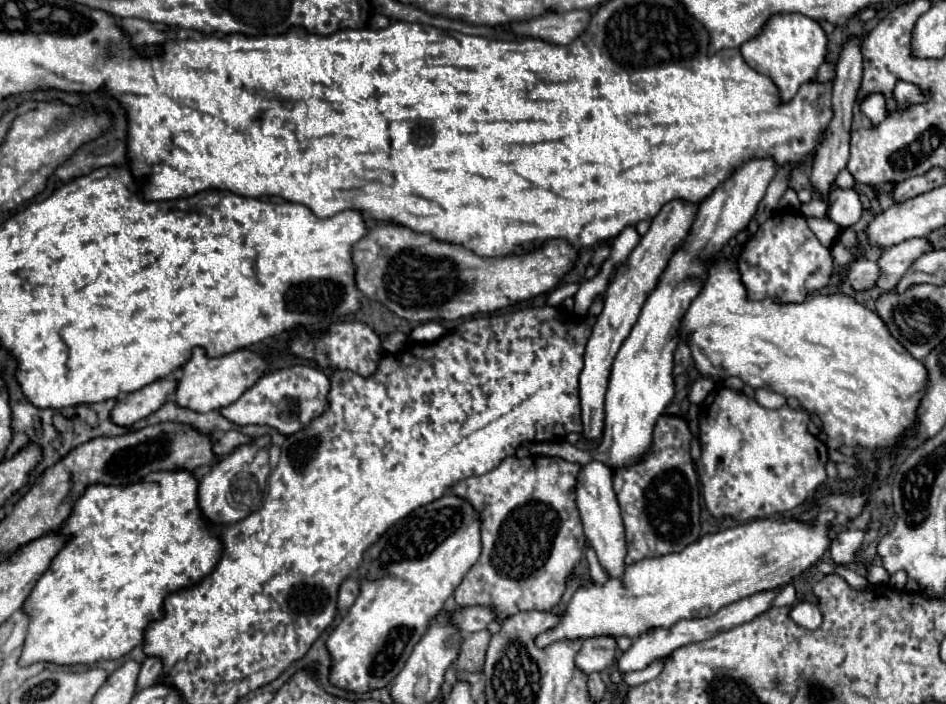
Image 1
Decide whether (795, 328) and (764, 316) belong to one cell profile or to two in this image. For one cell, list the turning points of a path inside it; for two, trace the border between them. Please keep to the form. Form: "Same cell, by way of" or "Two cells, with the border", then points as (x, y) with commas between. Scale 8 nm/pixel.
Same cell, by way of (780, 321)

